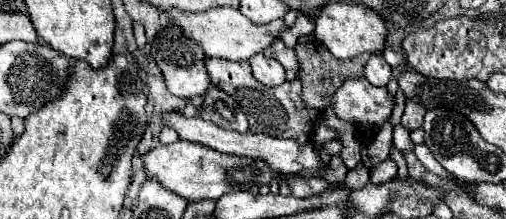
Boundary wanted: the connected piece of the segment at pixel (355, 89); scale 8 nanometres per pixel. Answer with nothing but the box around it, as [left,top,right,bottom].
[334,79,392,129]

